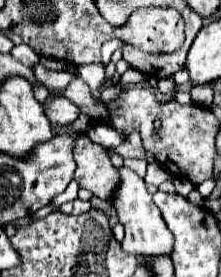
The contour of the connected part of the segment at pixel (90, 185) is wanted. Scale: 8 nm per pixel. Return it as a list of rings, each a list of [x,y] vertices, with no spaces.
[[[53,127],[55,133],[67,133],[67,135],[75,135],[77,143],[75,143],[75,181],[79,183],[79,187],[89,189],[95,197],[109,201],[115,195],[117,187],[119,187],[119,171],[113,167],[107,151],[93,143],[87,135],[75,133],[71,127]]]

